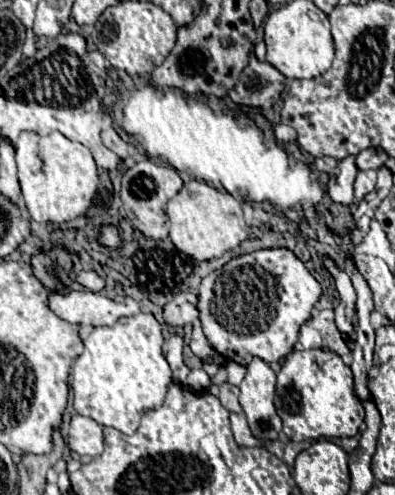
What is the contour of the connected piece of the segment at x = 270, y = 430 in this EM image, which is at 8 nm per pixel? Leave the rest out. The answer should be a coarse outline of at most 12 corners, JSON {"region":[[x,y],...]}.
{"region":[[255,357],[239,385],[253,437],[275,441],[283,423],[273,405],[273,369]]}

